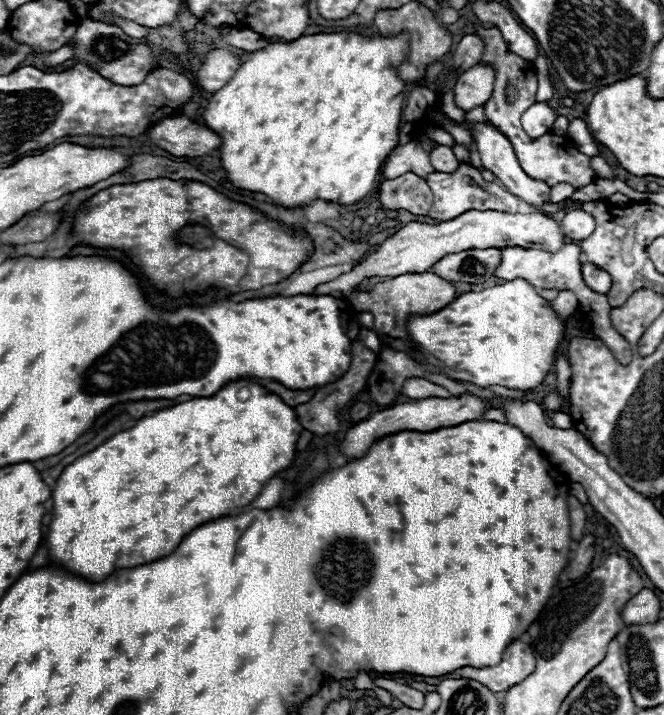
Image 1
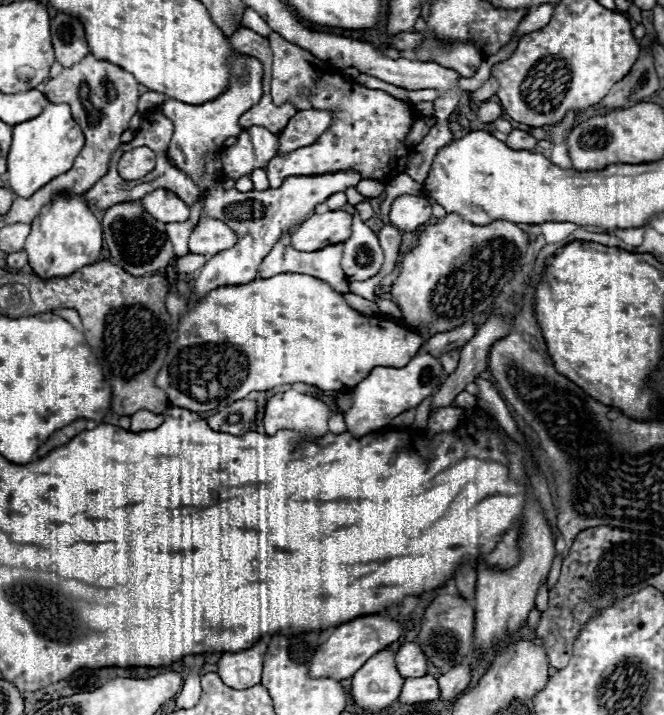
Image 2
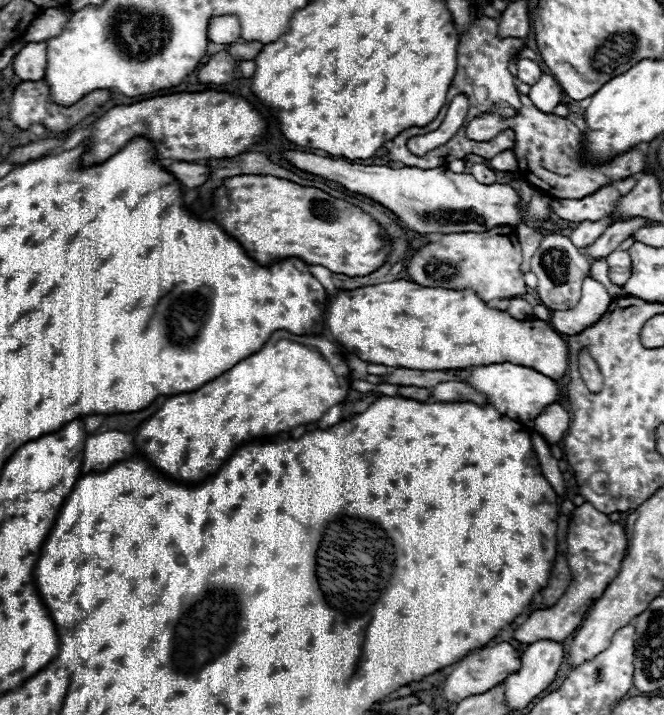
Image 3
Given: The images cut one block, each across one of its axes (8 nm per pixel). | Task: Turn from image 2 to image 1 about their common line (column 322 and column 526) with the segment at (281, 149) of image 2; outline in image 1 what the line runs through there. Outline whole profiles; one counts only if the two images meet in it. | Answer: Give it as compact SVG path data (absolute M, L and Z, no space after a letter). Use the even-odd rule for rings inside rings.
M536 102L522 114L522 128L530 138L544 136L552 130L556 116L558 114L554 112L554 108L550 108L546 102Z

